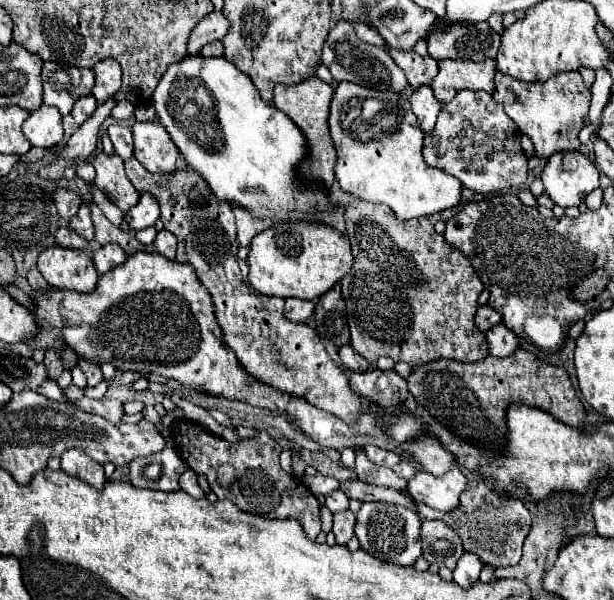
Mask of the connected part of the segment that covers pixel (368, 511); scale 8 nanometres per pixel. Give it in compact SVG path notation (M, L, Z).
M362 503L362 509L356 515L356 537L360 547L378 557L380 561L396 565L414 565L422 555L420 547L420 517L414 509L390 505L390 503Z

